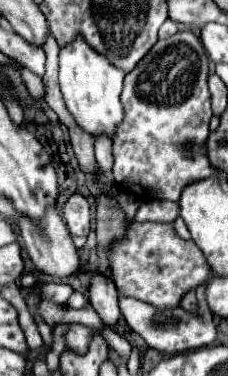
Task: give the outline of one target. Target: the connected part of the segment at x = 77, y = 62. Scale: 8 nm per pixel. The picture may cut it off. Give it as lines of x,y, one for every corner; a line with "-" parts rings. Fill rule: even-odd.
76,37
70,41
70,45
64,45
60,49
60,89
64,95
64,103
76,123
92,133
94,137
100,133
114,135
116,125
122,121
122,103
120,103
120,93
122,93
122,79
126,73
122,69
114,69
106,57
100,53
94,53
82,37

